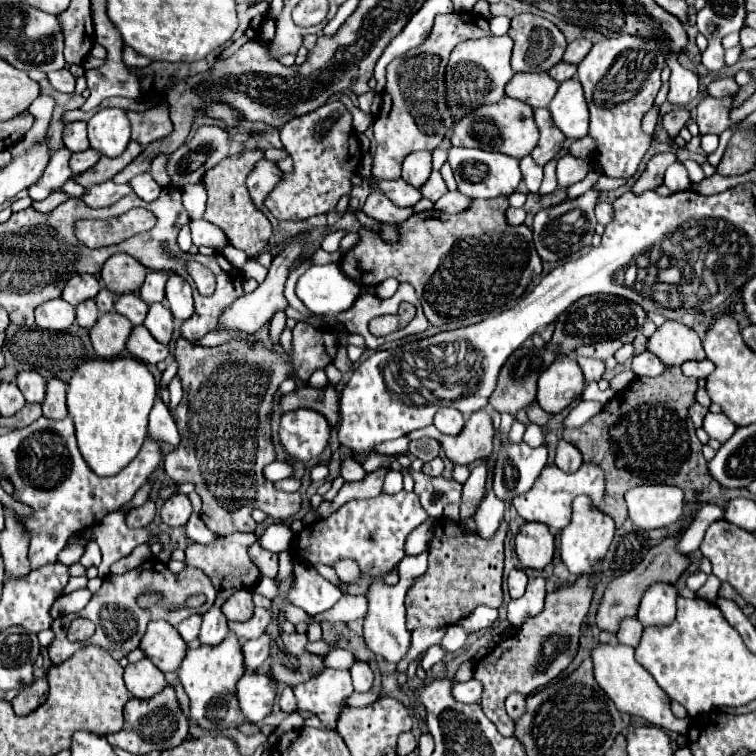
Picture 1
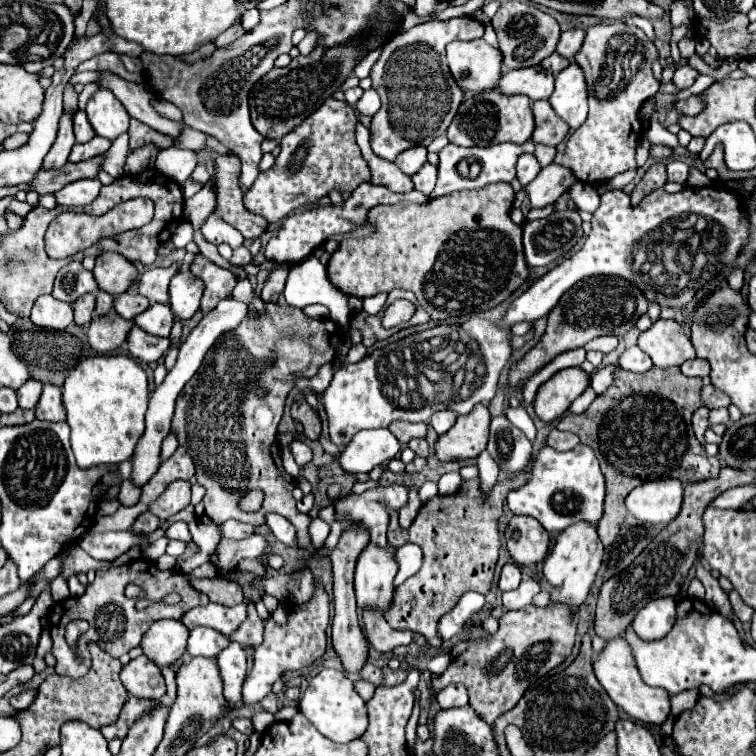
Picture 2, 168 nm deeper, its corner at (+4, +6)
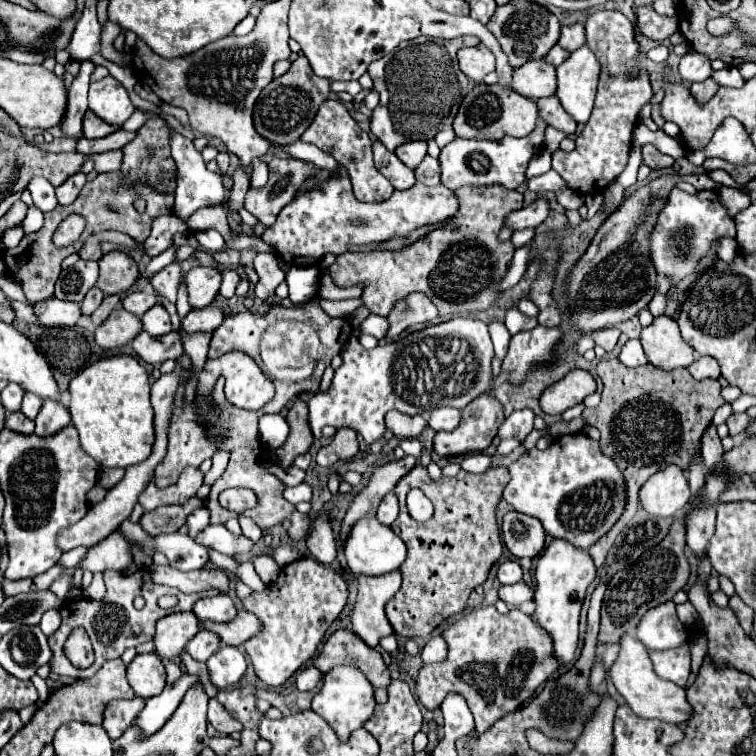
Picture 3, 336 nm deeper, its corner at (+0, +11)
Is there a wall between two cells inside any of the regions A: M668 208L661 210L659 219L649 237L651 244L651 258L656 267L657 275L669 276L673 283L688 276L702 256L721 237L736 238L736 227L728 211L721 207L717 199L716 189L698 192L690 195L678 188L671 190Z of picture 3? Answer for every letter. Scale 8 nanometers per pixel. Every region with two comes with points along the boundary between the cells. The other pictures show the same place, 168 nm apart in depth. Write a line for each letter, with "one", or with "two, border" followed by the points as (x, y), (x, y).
A: one

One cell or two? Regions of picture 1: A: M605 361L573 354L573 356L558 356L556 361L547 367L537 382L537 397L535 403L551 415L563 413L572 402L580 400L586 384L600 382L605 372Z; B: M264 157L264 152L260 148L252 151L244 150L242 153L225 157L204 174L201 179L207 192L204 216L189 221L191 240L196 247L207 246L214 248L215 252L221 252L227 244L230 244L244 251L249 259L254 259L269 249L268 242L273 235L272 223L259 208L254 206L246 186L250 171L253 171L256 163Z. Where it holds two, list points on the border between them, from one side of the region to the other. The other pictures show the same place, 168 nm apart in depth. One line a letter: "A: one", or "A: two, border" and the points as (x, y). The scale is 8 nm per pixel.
A: two, border (573, 356), (583, 373), (586, 383)
B: two, border (203, 217), (205, 220), (215, 224), (224, 233), (228, 243)

